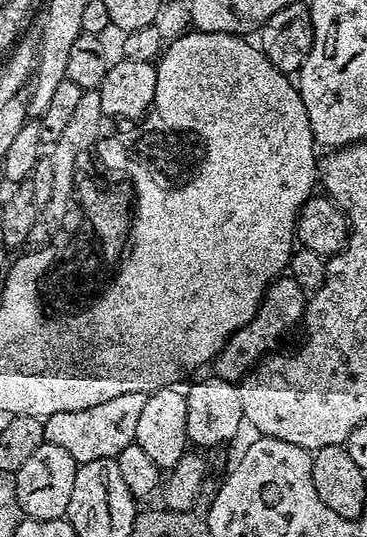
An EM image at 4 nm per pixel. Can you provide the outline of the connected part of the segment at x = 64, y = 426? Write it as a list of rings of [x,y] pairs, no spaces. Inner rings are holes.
[[[124,392],[124,396],[104,400],[104,404],[95,404],[93,408],[80,408],[80,412],[52,412],[52,416],[44,419],[45,441],[56,444],[56,448],[64,448],[64,452],[79,464],[105,458],[117,459],[124,448],[135,445],[136,424],[144,412],[147,397],[144,392]]]

